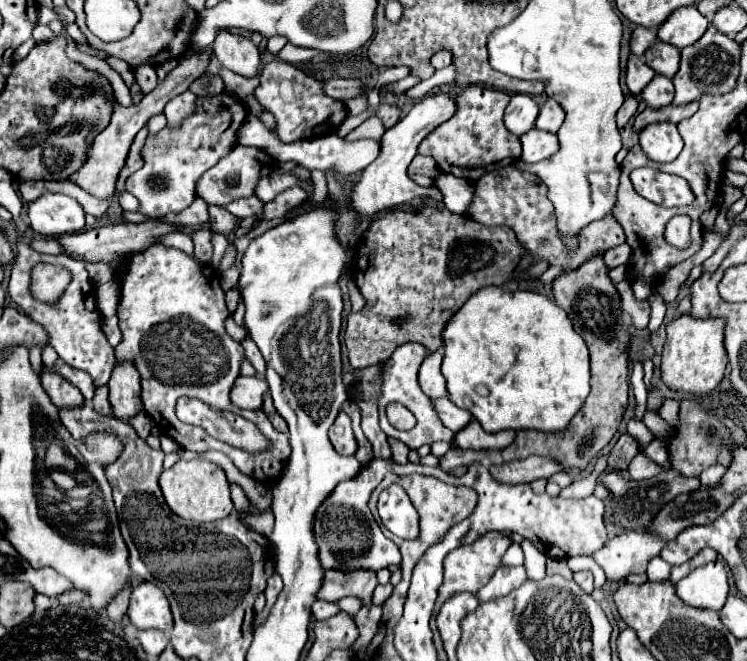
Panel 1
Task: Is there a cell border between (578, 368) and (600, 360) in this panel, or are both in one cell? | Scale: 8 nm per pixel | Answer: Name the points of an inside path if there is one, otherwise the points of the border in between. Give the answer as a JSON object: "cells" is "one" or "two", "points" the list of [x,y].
{"cells":"two","points":[[571,422],[575,414],[581,410],[589,395],[591,379],[587,345],[583,338],[577,334],[577,331],[573,328],[573,323],[567,315]]}

